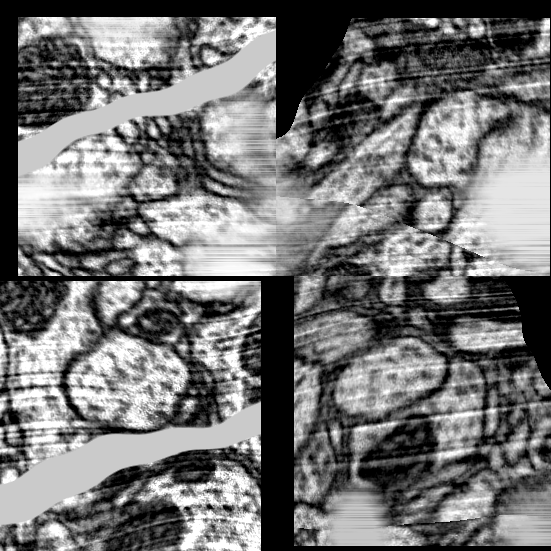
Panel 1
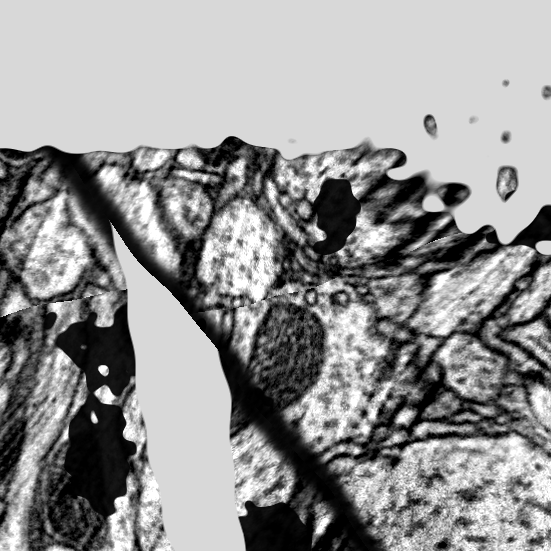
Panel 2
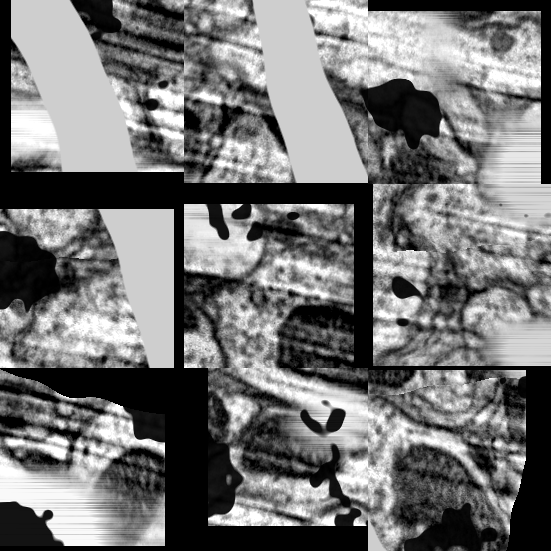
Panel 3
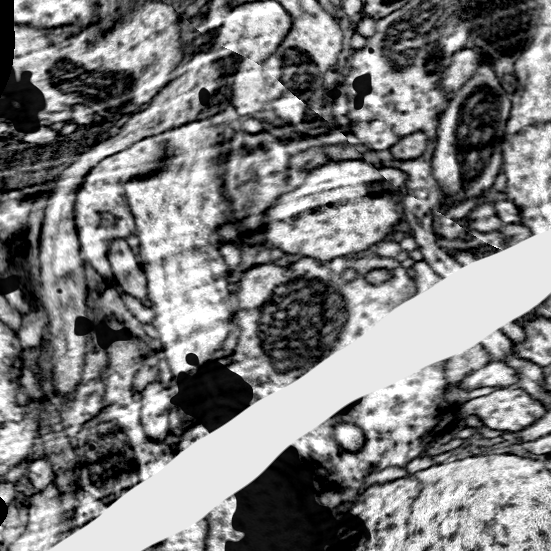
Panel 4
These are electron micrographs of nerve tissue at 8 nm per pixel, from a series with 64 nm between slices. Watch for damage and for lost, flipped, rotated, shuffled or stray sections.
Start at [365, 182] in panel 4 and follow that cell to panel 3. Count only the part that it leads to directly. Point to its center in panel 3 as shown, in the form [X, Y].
[250, 175]

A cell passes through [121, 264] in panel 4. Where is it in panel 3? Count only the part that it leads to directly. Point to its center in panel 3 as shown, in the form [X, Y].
[231, 7]

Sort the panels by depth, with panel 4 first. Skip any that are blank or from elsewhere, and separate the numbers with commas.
4, 1, 2, 3

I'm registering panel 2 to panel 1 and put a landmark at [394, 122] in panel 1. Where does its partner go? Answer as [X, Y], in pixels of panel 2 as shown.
[6, 287]

